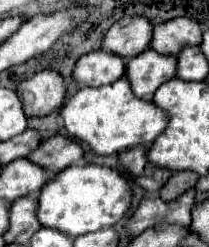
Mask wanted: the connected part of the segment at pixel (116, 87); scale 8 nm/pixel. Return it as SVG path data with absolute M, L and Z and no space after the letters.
M120 78L100 88L78 90L60 108L60 118L64 120L66 132L78 142L86 144L98 156L124 152L138 144L150 146L168 122L168 116L158 106L148 100L140 100L132 94L130 82L126 78Z

